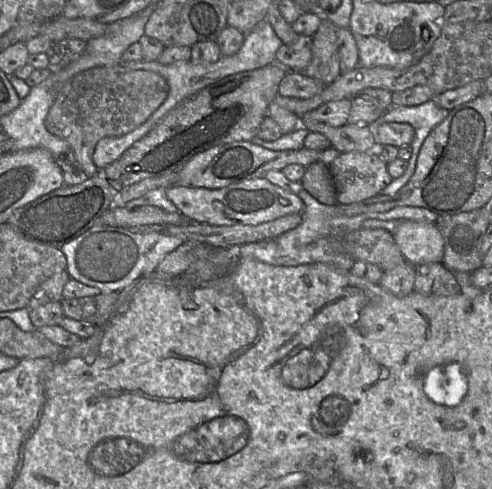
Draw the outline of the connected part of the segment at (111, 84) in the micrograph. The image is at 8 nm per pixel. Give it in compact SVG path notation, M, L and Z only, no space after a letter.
M122 63L84 70L51 87L51 108L45 120L50 133L65 140L88 177L98 171L92 155L99 140L120 137L144 124L164 102L169 85L160 74L130 69Z

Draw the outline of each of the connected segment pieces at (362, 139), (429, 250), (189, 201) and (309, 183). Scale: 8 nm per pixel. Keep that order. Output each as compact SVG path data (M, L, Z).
M310 112L300 117L301 126L308 131L319 132L331 142L331 146L342 152L376 152L378 145L368 125L346 123L334 127L310 118Z
M402 220L393 238L406 261L413 265L443 261L444 240L435 223Z
M266 178L242 180L219 189L174 185L167 188L166 195L190 222L212 225L258 225L300 213L305 208L297 194L284 190Z
M319 161L308 165L301 184L310 195L322 204L338 204L334 180L328 165Z

